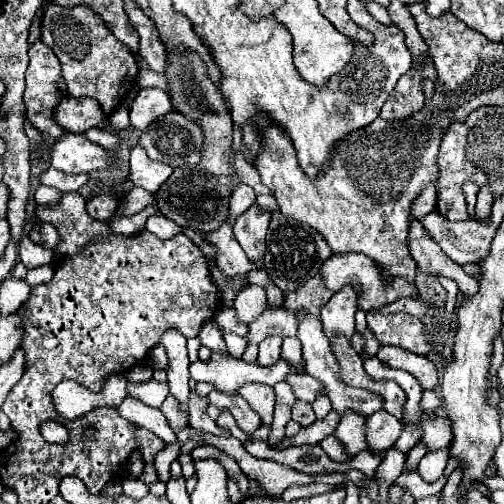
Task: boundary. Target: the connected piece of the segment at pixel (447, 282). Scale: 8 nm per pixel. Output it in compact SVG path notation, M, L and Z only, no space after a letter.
M437 274L435 278L437 278L437 282L447 290L447 308L451 310L449 318L453 318L453 310L455 310L455 296L457 296L457 292L459 292L459 286L457 286L457 282L453 282L451 278L445 278L445 276L441 276L441 274Z

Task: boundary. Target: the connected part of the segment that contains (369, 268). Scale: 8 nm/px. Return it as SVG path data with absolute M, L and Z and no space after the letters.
M333 254L331 258L327 258L321 268L321 282L327 290L331 290L333 294L337 294L339 290L343 290L345 286L351 286L357 292L357 308L359 310L377 310L385 304L391 304L395 300L399 300L401 296L413 296L417 294L417 288L409 288L409 284L405 284L405 280L393 280L393 284L389 284L389 288L381 288L381 280L377 280L377 268L373 268L373 262L361 254Z

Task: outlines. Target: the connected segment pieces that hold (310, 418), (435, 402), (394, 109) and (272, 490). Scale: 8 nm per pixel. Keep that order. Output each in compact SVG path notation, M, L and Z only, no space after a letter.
M297 400L297 404L293 404L293 420L299 422L301 426L309 426L315 422L315 412L311 408L309 402L305 400Z
M425 390L423 392L423 400L421 400L421 406L425 408L425 410L429 410L429 412L433 412L433 410L437 410L439 406L441 406L441 398L433 392L433 390Z
M433 66L425 68L425 72L413 72L413 68L401 76L395 90L391 92L389 100L383 104L379 118L381 120L405 120L417 114L425 106L425 98L421 92L421 80L429 78L433 82L437 79L437 72Z
M209 434L209 438L207 438L207 444L213 444L213 446L217 446L217 448L221 448L221 450L225 450L229 456L233 456L235 460L237 460L237 464L241 466L241 470L243 470L243 474L247 476L247 478L255 478L257 482L261 482L261 486L267 490L267 494L271 494L271 496L281 496L281 492L287 488L287 486L291 486L291 484L309 484L309 482L325 482L325 484L339 486L339 484L343 484L343 480L351 480L353 484L363 484L363 482L367 482L369 484L369 496L371 496L371 500L375 500L377 502L377 482L373 480L373 478L367 478L363 472L359 472L359 470L349 470L349 472L345 472L345 474L341 474L341 472L333 472L333 474L319 474L315 476L301 474L301 472L297 472L297 470L293 470L293 468L289 468L289 466L283 466L283 464L277 464L277 462L273 462L273 460L263 460L263 458L255 458L255 456L251 456L247 450L245 450L245 446L243 446L243 442L239 442L237 438L219 438L219 436L213 436L213 434Z

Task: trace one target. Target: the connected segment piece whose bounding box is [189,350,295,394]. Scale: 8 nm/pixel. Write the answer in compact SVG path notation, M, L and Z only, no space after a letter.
M211 352L211 358L207 362L193 362L189 366L191 378L195 382L207 382L215 386L217 392L225 394L237 394L243 384L255 382L255 384L267 384L273 386L281 382L287 374L293 374L289 364L285 360L279 360L271 368L263 368L259 364L247 364L243 360L235 360L233 356L225 352Z

